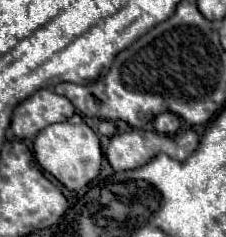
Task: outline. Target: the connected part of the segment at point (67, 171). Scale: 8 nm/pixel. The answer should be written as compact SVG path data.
M68 121L54 123L42 129L42 133L38 133L34 141L34 153L36 153L40 167L48 171L50 175L54 175L70 191L82 189L92 179L96 179L102 169L102 159L104 159L98 135L86 123L72 125Z

